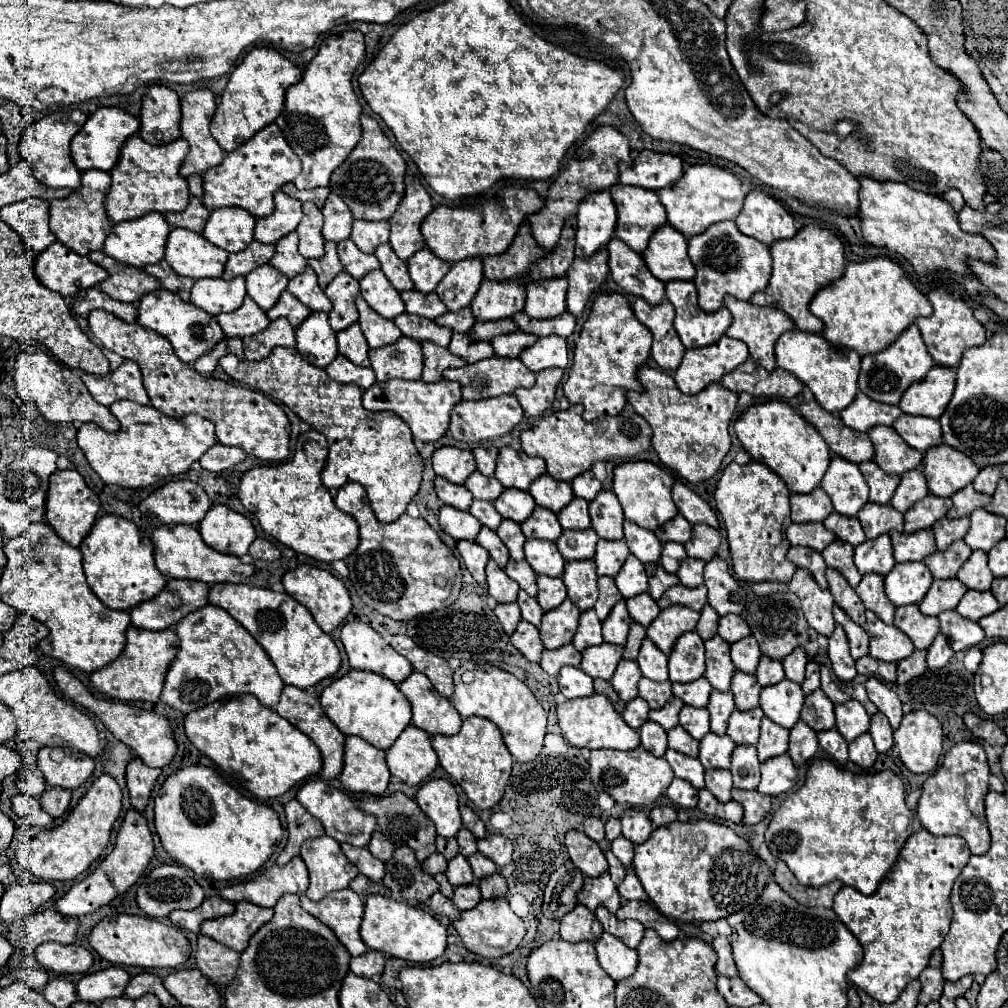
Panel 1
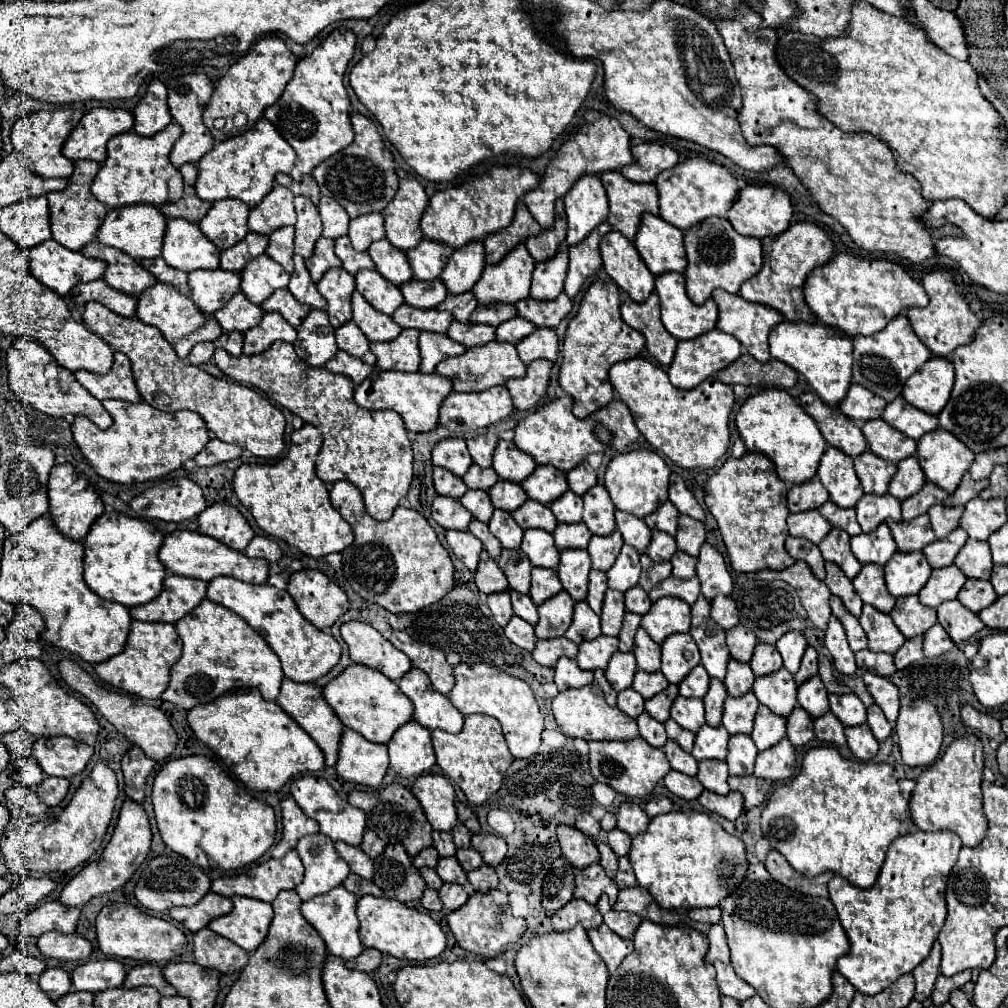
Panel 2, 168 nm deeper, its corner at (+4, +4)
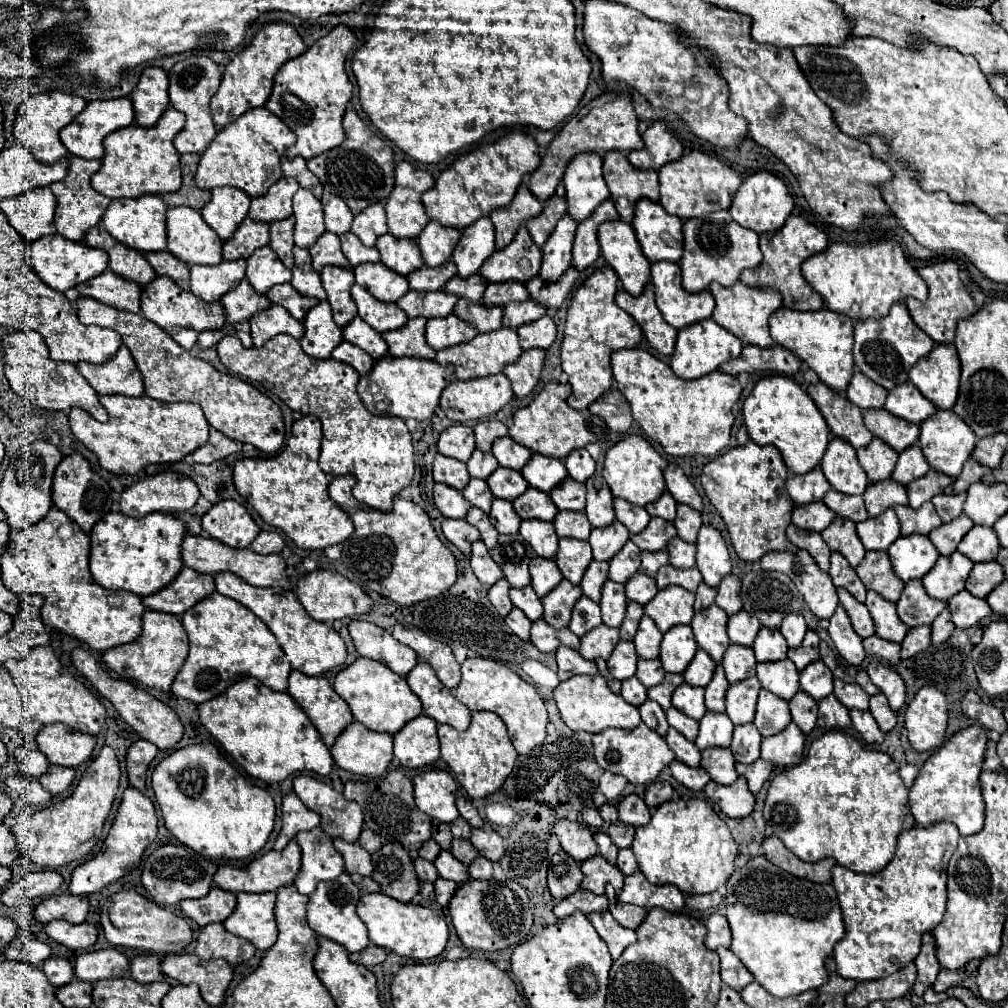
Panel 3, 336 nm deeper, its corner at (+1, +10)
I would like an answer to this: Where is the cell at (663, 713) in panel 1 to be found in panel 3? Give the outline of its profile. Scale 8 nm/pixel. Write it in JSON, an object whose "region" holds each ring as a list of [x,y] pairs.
{"region":[[[666,674],[666,678],[658,684],[658,686],[652,686],[648,690],[648,698],[658,702],[664,710],[668,710],[672,706],[672,692],[684,682],[684,676],[682,674]]]}

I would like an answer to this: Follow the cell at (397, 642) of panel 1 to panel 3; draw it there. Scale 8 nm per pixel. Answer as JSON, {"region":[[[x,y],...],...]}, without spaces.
{"region":[[[396,624],[394,630],[392,630],[392,636],[410,646],[420,660],[428,662],[438,680],[446,686],[446,688],[456,688],[458,682],[460,682],[460,664],[456,662],[454,654],[452,654],[452,648],[444,642],[438,642],[438,640],[432,640],[430,636],[426,636],[424,632],[420,632],[418,628],[414,628],[412,624]]]}

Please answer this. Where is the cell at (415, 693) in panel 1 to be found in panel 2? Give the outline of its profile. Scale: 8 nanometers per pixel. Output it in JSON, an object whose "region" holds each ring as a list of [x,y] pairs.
{"region":[[[411,668],[399,682],[401,692],[413,702],[415,712],[413,718],[429,728],[441,728],[447,730],[451,734],[457,734],[463,728],[463,720],[465,716],[449,702],[447,696],[443,696],[441,692],[437,692],[429,680],[429,676],[419,670],[419,668]]]}

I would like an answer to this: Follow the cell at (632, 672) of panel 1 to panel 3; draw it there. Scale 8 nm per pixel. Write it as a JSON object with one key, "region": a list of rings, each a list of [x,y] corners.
{"region":[[[618,642],[612,656],[608,658],[608,670],[616,680],[632,678],[636,672],[638,654],[632,642]]]}

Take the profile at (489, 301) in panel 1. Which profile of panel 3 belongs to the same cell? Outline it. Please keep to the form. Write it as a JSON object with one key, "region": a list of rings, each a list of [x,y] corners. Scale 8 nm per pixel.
{"region":[[[522,226],[514,236],[514,242],[504,250],[496,250],[480,268],[480,276],[486,282],[522,282],[526,284],[540,270],[542,252],[532,242],[528,230]]]}

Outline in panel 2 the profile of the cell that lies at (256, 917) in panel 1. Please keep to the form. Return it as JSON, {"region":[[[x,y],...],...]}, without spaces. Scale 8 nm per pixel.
{"region":[[[235,896],[235,906],[229,914],[213,920],[209,928],[223,938],[229,938],[247,952],[255,952],[267,938],[273,918],[273,908],[267,902]]]}

